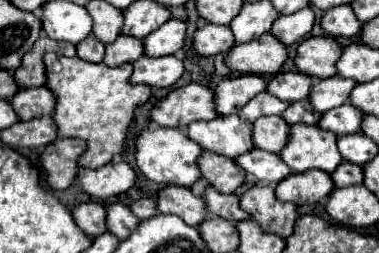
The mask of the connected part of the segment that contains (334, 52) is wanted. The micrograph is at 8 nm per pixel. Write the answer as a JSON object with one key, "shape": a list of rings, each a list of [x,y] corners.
{"shape":[[[310,37],[298,45],[294,67],[308,77],[332,77],[330,73],[336,75],[334,61],[340,57],[340,49],[342,47],[332,37]]]}

